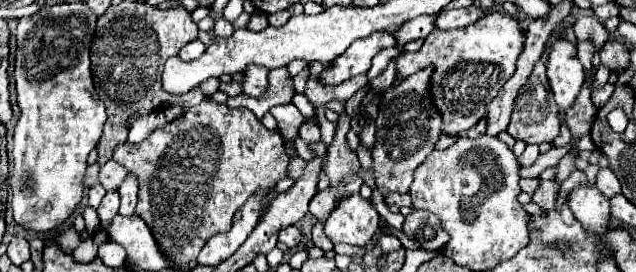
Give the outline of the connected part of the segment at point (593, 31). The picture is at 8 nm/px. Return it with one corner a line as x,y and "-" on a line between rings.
582,17
582,19
578,19
574,23
574,33
576,33
578,41
592,41
596,51
604,45
606,37
610,37
606,27
604,27
604,23
600,19
596,19
596,17

